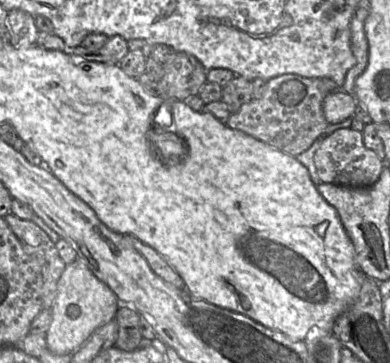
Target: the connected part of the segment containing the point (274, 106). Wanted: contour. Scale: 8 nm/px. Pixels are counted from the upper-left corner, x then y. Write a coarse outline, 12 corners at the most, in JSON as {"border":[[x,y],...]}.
{"border":[[319,78],[267,81],[226,125],[296,157],[327,136]]}

